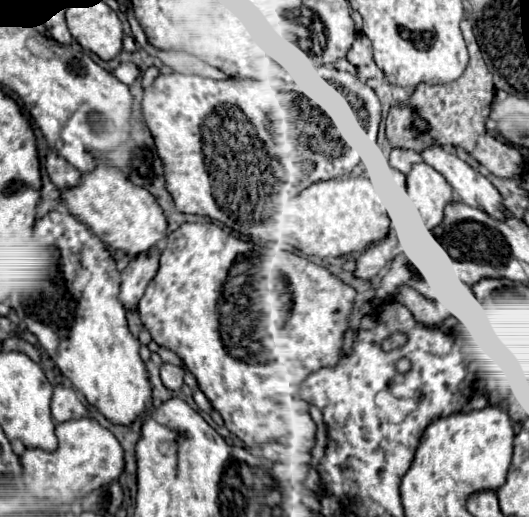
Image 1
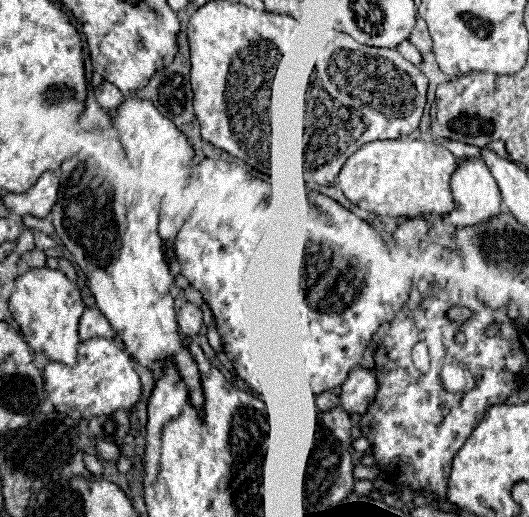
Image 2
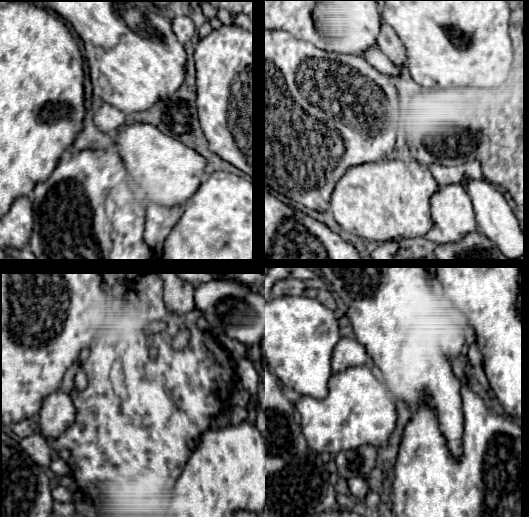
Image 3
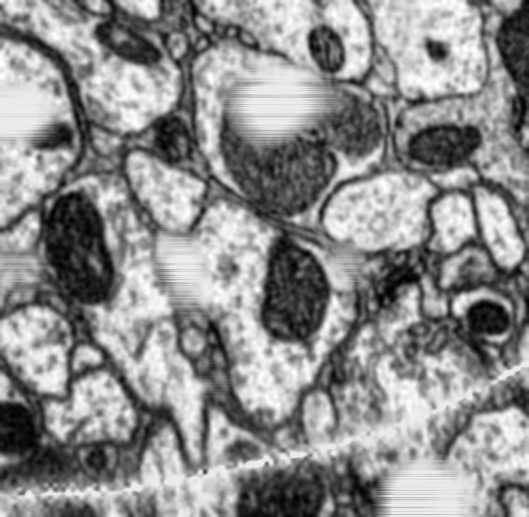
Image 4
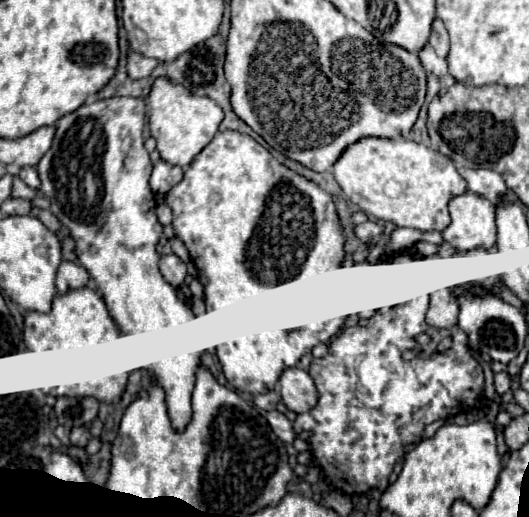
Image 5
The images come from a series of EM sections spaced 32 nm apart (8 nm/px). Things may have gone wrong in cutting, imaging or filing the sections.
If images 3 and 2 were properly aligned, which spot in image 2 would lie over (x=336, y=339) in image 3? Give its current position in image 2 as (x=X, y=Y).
(x=82, y=311)

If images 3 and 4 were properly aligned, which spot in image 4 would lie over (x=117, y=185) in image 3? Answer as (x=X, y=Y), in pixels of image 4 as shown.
(x=123, y=204)

